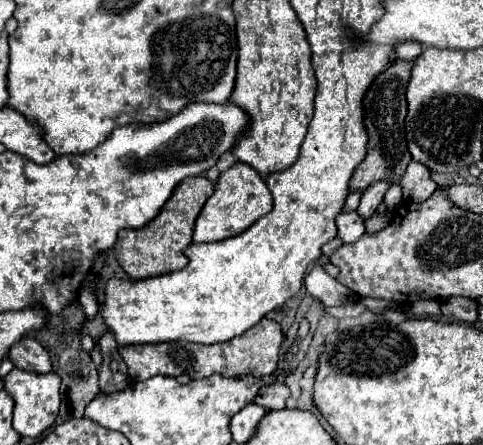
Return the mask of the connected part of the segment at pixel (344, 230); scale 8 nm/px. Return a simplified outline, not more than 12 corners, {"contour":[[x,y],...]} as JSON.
{"contour":[[341,212],[337,228],[345,244],[361,238],[363,220],[353,212]]}

